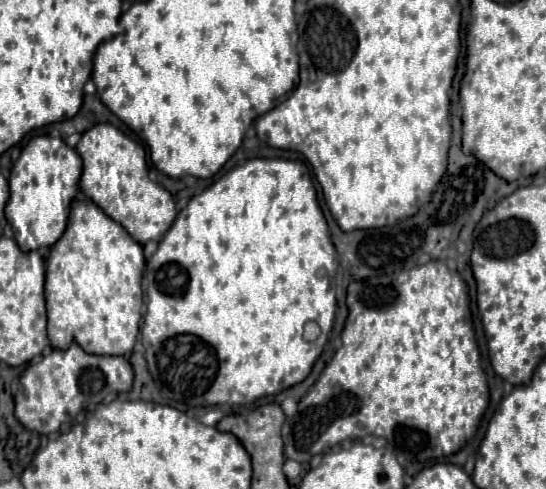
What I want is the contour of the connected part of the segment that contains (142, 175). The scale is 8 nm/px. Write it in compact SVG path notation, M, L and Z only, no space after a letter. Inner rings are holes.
M99 123L83 133L77 153L83 159L79 187L85 197L101 207L113 221L121 223L137 243L145 245L147 241L161 241L171 227L171 221L175 221L177 207L169 191L149 179L143 145L129 139L117 127Z

